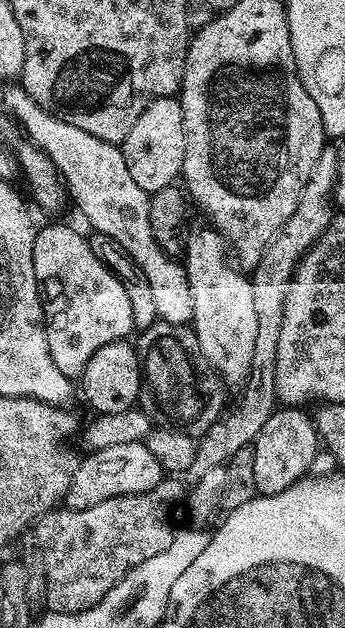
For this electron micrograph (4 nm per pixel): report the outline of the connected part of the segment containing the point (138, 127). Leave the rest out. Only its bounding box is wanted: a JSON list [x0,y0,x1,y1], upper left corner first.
[120,97,186,195]

